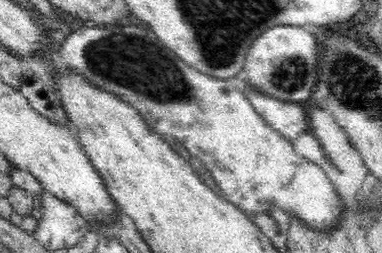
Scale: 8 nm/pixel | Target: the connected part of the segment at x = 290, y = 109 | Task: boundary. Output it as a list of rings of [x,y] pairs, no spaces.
[[[254,87],[245,91],[245,96],[264,119],[264,122],[288,141],[298,139],[300,133],[310,131],[309,118],[296,102],[287,102],[256,91]]]

